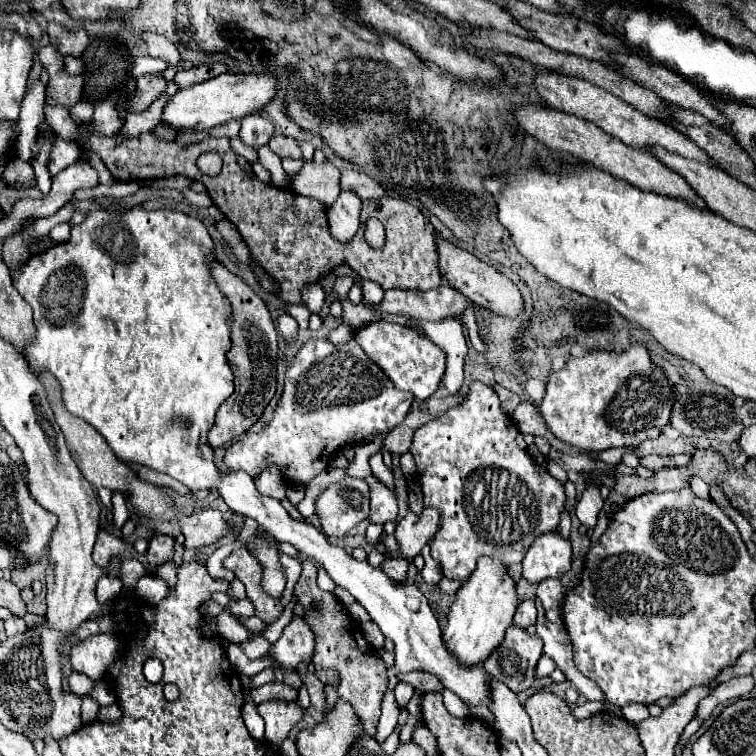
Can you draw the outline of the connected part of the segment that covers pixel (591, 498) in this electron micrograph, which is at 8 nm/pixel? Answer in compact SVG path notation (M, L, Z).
M590 484L586 486L580 502L576 504L576 516L582 524L592 528L596 524L596 516L602 510L602 506L604 506L604 498L600 496L600 488L596 484Z

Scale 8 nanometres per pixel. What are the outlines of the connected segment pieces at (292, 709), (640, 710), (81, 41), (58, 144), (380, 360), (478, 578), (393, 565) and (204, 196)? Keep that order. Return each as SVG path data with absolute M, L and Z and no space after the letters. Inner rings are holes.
M266 700L258 704L258 714L264 718L266 724L266 740L272 744L280 744L292 726L302 718L302 710L296 702L284 700Z
M628 704L628 706L622 708L622 714L624 714L624 718L630 720L630 722L642 722L644 718L650 716L650 714L648 714L648 708L642 706L642 704Z
M50 24L46 28L46 34L50 38L50 44L62 54L62 58L80 56L84 52L84 48L88 46L88 36L86 36L84 30L68 32L58 24Z
M42 122L38 128L40 128L40 132L52 136L52 142L54 142L52 158L50 158L50 162L48 162L50 176L56 176L56 174L62 172L64 168L68 168L68 166L72 166L72 164L76 164L76 162L80 160L80 146L78 146L78 144L66 142L66 140L62 140L60 136L56 136L46 122ZM50 132L52 132L52 134L50 134Z
M370 322L368 326L354 332L354 340L364 348L366 356L376 362L376 366L388 374L388 380L396 390L412 392L416 400L428 400L436 390L446 370L446 356L444 350L428 336L418 334L402 324L390 324L390 322Z
M494 558L478 560L476 572L456 592L456 600L446 616L448 624L442 630L444 646L456 658L458 664L466 668L480 666L500 646L506 630L512 626L512 618L518 606L514 586L516 582L512 580L510 572L498 560Z
M386 558L380 564L380 568L388 576L392 576L392 580L404 580L406 578L406 570L408 570L408 562L402 560L402 558Z
M187 189L183 192L183 195L193 205L203 208L209 208L213 202L207 192L195 193L191 189Z

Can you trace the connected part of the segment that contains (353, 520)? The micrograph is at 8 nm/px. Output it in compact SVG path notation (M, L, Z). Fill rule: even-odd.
M344 478L328 486L316 500L316 516L328 538L344 538L350 528L368 518L370 488L364 480Z

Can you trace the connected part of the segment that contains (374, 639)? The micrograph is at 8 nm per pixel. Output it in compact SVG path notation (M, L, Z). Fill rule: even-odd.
M368 622L368 624L364 624L364 636L366 636L366 640L374 646L374 648L384 648L384 634L380 632L380 628L376 628L376 624L374 622Z

